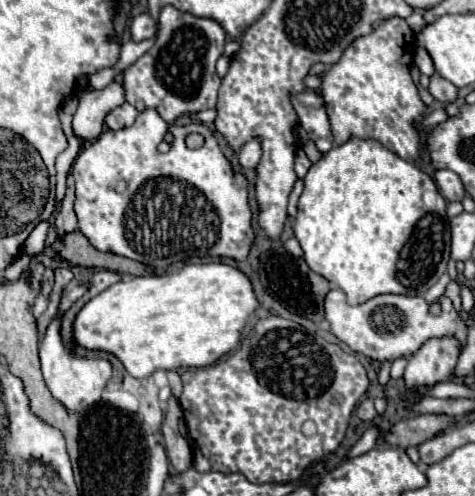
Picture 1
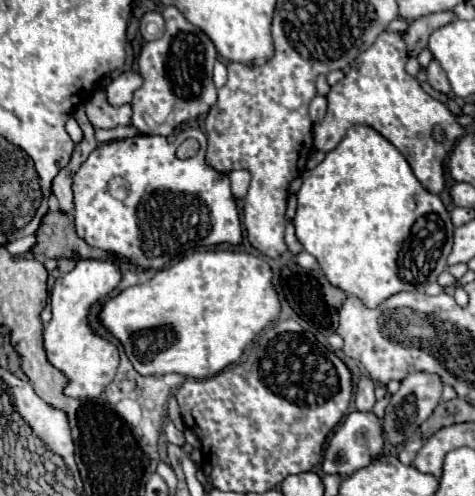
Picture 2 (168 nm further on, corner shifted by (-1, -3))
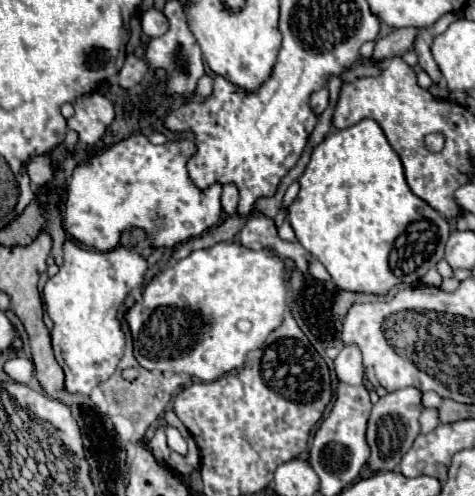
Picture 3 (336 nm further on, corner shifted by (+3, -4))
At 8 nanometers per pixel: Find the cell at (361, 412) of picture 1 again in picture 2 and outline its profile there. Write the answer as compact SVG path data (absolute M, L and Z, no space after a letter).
M360 377L360 381L356 383L354 403L360 411L372 411L376 399L374 399L374 383L368 377Z

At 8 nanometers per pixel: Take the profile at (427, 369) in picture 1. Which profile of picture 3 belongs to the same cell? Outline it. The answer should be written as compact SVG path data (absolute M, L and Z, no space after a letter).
M404 388L404 390L396 390L396 392L382 396L374 404L370 418L368 418L368 430L366 430L366 442L370 446L368 468L372 472L394 472L394 470L398 470L402 456L408 452L412 442L420 434L420 424L418 424L418 416L422 412L420 396L422 396L420 390Z

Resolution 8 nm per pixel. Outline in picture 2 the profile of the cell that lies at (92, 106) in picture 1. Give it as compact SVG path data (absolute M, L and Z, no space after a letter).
M126 71L106 87L106 99L112 107L126 105L132 101L132 95L140 85L142 85L142 77L136 71Z

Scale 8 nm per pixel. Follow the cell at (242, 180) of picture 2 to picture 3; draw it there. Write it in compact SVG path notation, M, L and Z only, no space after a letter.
M226 184L222 190L222 210L226 214L234 214L238 208L238 190L232 184Z

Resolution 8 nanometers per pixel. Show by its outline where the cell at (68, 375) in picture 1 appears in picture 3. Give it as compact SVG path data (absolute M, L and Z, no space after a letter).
M74 240L64 242L64 264L44 286L46 312L54 322L52 344L58 364L64 368L64 388L72 394L90 394L94 386L108 380L126 346L126 336L118 320L118 308L128 292L144 284L148 258L140 250L118 246L108 252L84 250Z

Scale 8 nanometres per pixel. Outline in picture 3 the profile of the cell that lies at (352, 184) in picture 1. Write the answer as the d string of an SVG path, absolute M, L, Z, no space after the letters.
M368 118L350 128L328 134L314 148L300 178L300 192L290 206L288 222L292 224L302 248L326 266L336 286L368 294L388 294L392 286L402 282L418 284L444 256L444 246L450 236L448 222L410 192L398 154L388 144L378 122Z

